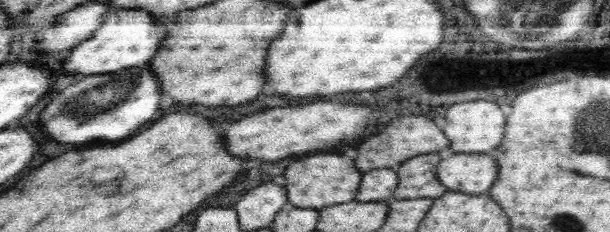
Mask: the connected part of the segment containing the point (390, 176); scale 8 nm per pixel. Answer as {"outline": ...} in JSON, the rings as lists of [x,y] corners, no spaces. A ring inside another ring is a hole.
{"outline":[[[388,168],[388,170],[366,172],[356,198],[360,202],[376,202],[376,200],[390,198],[398,186],[398,175],[394,170],[396,169]]]}

